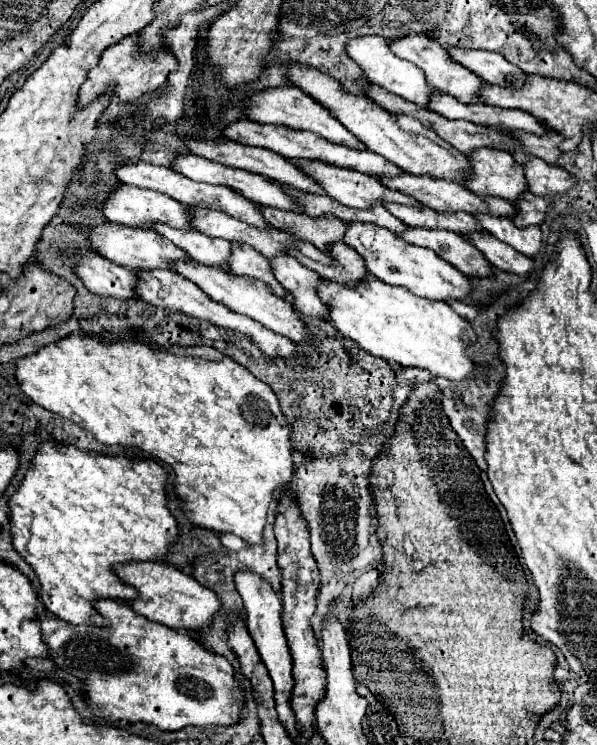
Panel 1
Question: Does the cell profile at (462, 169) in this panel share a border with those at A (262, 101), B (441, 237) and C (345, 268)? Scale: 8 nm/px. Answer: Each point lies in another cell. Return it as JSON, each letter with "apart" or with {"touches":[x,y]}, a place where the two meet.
{"A":{"touches":[333,114]},"B":"apart","C":"apart"}

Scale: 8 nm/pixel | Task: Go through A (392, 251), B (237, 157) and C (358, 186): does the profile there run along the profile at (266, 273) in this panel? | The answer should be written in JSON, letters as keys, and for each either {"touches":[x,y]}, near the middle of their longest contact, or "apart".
{"A":"apart","B":"apart","C":"apart"}

